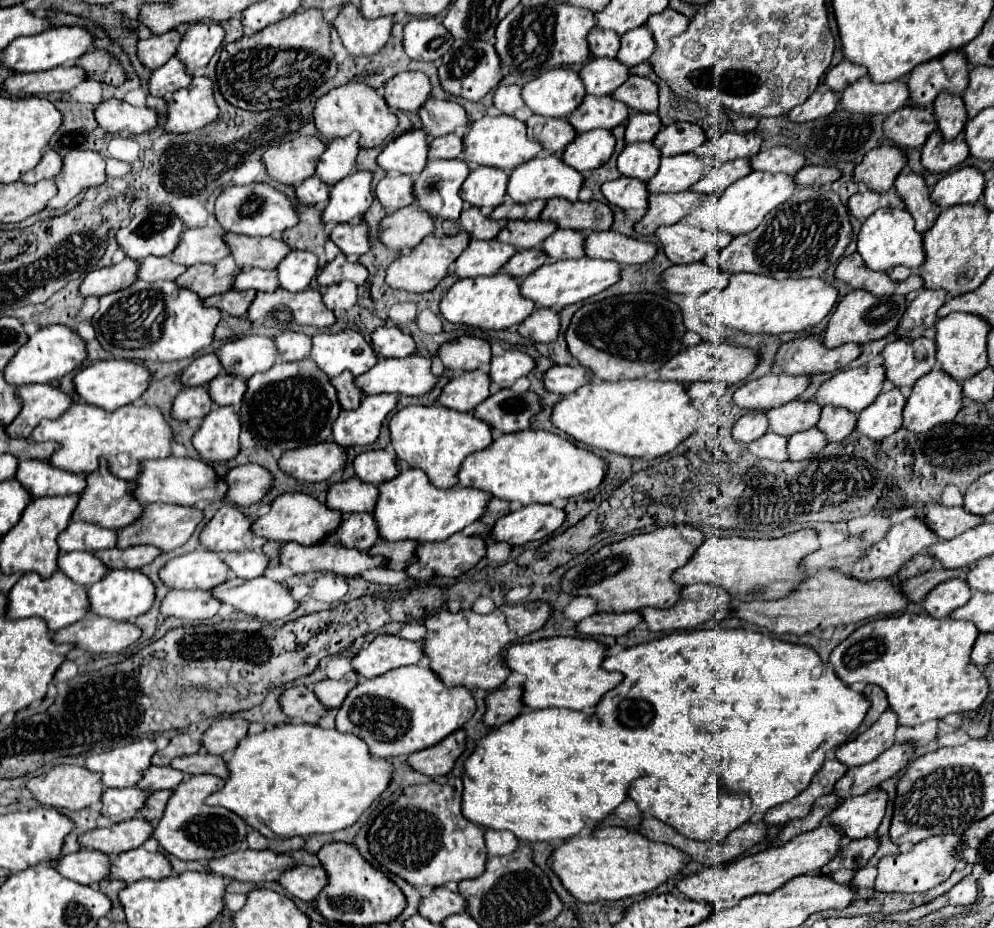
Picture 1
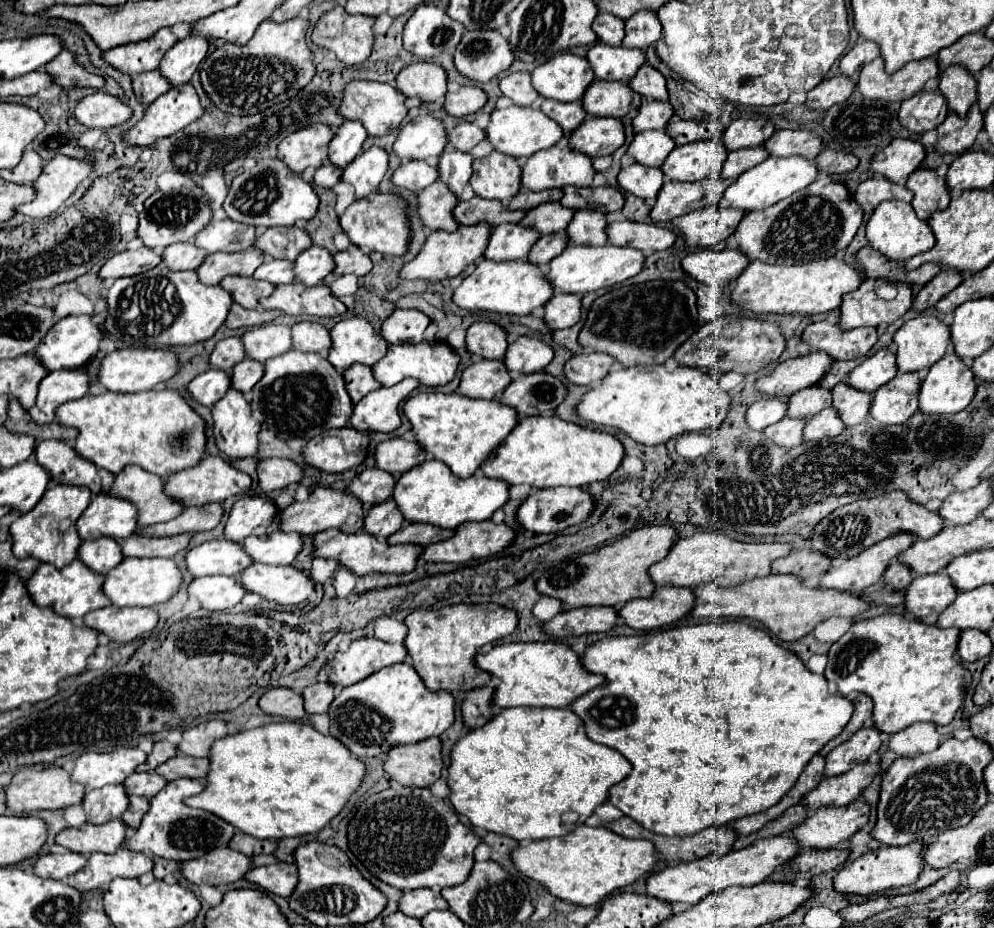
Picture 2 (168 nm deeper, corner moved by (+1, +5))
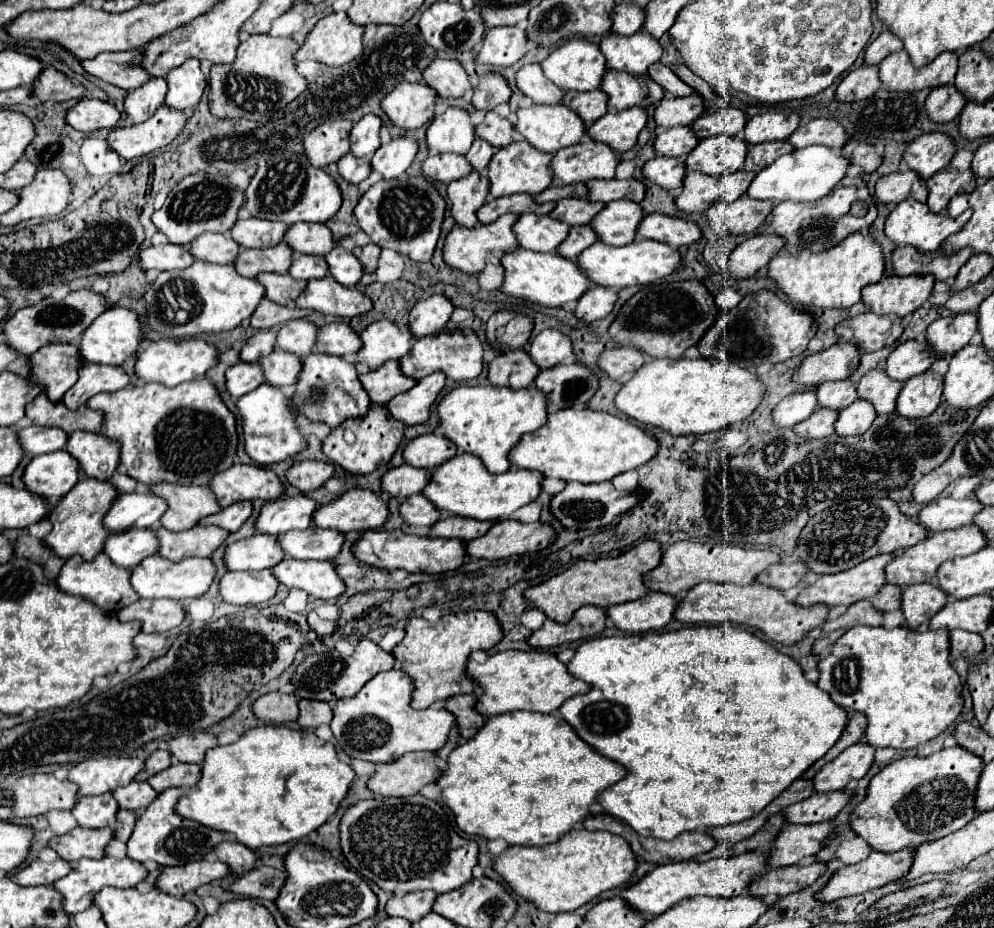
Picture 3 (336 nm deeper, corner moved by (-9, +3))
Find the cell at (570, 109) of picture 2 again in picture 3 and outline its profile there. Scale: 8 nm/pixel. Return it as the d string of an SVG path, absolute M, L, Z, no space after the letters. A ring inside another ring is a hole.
M599 89L587 91L587 93L565 91L561 103L567 105L571 111L575 111L587 127L593 125L599 117L603 117L607 113L607 95Z

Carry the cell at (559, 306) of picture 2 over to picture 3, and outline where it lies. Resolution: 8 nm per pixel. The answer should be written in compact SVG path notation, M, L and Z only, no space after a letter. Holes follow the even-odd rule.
M591 287L583 293L583 297L575 305L575 317L583 323L591 323L603 319L611 313L617 301L617 293L609 291L607 287Z

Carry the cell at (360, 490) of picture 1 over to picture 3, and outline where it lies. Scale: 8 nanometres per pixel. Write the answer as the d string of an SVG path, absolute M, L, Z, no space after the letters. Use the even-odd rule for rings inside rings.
M401 465L391 471L387 471L381 477L381 491L389 497L405 499L415 493L421 493L421 489L429 483L429 471L415 469L411 465Z

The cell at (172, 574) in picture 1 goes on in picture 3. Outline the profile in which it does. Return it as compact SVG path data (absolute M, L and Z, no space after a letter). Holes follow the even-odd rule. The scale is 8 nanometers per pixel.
M253 535L227 545L223 563L227 571L271 569L283 559L283 549L273 535Z

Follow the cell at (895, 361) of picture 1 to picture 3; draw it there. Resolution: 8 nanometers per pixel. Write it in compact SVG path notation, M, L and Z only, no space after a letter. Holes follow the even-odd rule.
M963 313L963 315L949 315L935 319L925 333L927 345L935 351L939 357L951 357L959 349L963 349L973 333L977 331L977 315L975 313Z

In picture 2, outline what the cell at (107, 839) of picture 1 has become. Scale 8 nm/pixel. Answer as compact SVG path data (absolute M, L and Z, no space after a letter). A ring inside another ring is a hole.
M113 819L103 825L91 825L83 823L75 829L63 829L57 833L55 843L81 855L91 855L95 851L99 853L113 853L117 851L125 841L125 823L121 819Z

